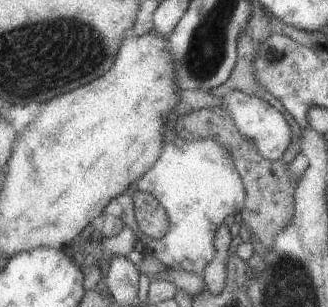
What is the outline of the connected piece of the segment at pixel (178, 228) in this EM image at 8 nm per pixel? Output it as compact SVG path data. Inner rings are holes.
M177 89L178 103L168 111L162 133L162 151L152 167L140 175L132 185L124 189L124 193L116 197L122 206L122 222L134 231L136 238L142 242L144 251L155 257L164 269L183 269L202 275L204 265L214 257L214 231L223 224L226 216L234 216L244 205L244 187L234 169L232 157L228 151L214 139L181 139L174 131L176 119L188 115L204 107L221 107L220 98L214 97L210 90L194 89L194 91ZM144 191L156 197L158 204L165 210L168 219L166 235L161 239L151 239L143 235L133 215L132 193Z

